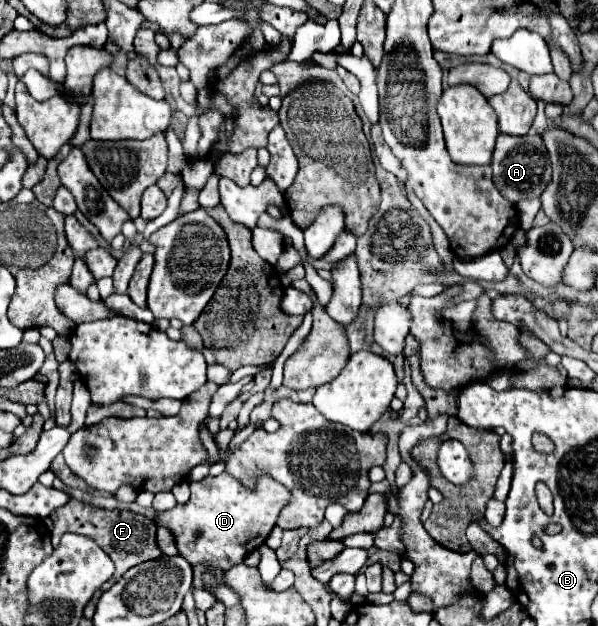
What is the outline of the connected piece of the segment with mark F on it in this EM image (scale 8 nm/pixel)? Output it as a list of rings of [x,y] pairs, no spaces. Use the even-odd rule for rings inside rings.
[[[71,500],[61,508],[55,508],[55,512],[51,512],[51,520],[55,524],[53,532],[51,532],[51,540],[53,546],[57,546],[57,542],[61,540],[61,536],[65,532],[77,532],[87,534],[89,538],[93,538],[105,552],[107,556],[113,560],[115,564],[115,574],[111,580],[121,580],[121,576],[133,568],[135,564],[147,562],[147,560],[157,560],[163,556],[163,552],[159,552],[157,540],[155,540],[155,532],[157,532],[157,524],[155,520],[143,516],[143,514],[135,514],[133,510],[107,510],[107,508],[99,508],[87,502],[79,502],[79,500]]]

